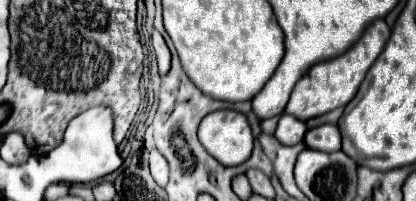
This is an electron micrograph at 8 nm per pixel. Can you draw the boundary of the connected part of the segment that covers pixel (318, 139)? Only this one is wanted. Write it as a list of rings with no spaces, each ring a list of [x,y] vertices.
[[[322,124],[322,126],[306,132],[304,144],[312,150],[336,152],[336,150],[340,150],[340,130],[336,124]]]

